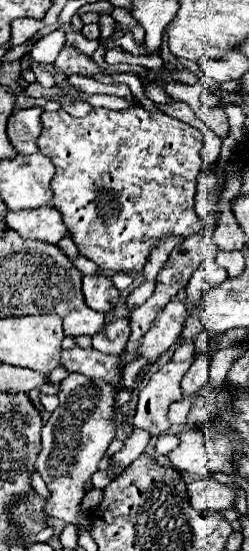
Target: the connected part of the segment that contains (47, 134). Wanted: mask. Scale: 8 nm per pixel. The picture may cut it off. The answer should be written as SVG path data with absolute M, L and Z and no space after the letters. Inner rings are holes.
M128 107L122 111L94 109L80 119L64 111L44 111L40 121L42 133L38 137L38 151L56 167L50 183L54 193L50 205L62 213L64 225L78 251L92 259L102 271L138 273L144 269L154 241L164 235L190 237L202 229L202 219L196 211L202 135L194 127L164 113L150 113L142 107Z

